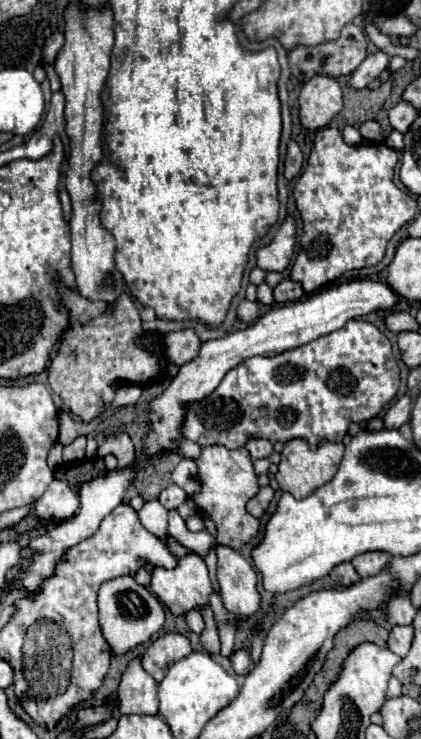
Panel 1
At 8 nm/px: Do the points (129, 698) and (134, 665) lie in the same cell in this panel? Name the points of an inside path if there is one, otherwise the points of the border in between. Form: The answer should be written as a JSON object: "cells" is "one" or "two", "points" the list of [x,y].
{"cells":"one","points":[[127,696]]}

